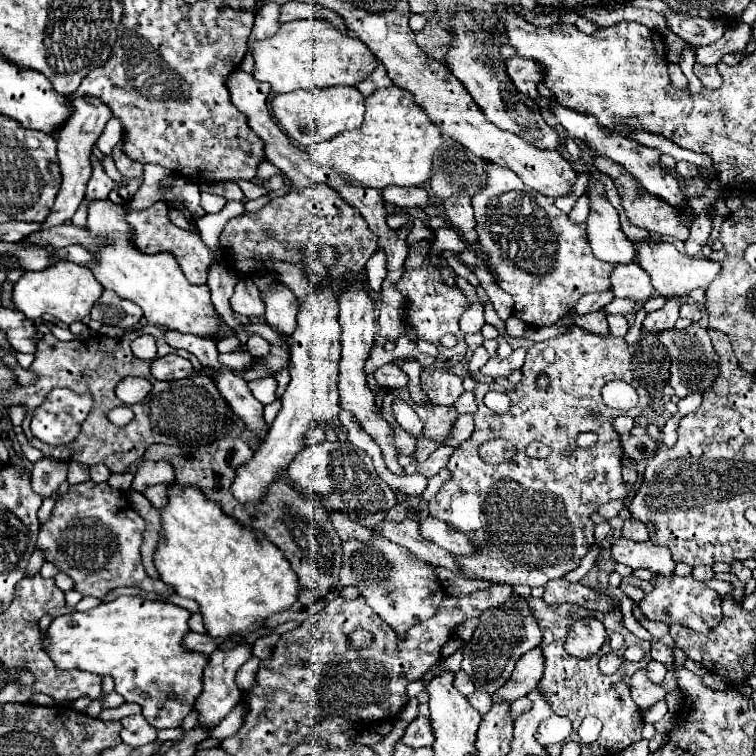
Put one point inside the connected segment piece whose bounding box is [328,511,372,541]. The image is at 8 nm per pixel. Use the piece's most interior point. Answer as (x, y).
(346, 528)

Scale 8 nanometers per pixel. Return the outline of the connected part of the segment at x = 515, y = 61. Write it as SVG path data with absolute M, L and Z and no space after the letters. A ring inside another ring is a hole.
M510 57L506 61L506 75L510 77L510 81L516 85L516 89L522 95L526 95L530 99L538 97L536 83L542 81L542 75L538 75L538 63L534 63L532 59Z

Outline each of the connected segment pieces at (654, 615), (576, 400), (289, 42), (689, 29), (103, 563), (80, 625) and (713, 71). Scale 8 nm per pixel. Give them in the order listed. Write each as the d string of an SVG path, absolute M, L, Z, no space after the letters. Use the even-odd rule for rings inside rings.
M656 575L656 585L652 593L648 593L640 605L642 613L650 621L664 621L664 623L682 623L684 627L690 627L694 631L710 631L716 627L722 609L720 609L720 597L716 591L704 587L704 583L696 581L694 577L678 577L678 575Z
M572 327L570 333L562 337L554 337L542 343L536 343L528 349L526 363L522 367L522 381L514 387L514 391L504 391L512 405L506 413L490 413L490 409L484 405L484 393L488 389L500 389L494 387L494 383L488 387L488 383L480 383L474 389L478 411L474 413L474 433L468 441L464 441L460 447L454 449L448 469L452 471L452 479L446 481L440 491L430 499L428 509L432 517L438 517L446 521L450 527L466 533L470 541L478 543L482 547L482 553L476 557L458 557L464 577L468 579L486 579L496 583L508 583L508 585L528 585L538 587L546 585L550 579L560 579L568 571L576 569L580 565L580 559L588 553L588 549L594 545L594 521L590 519L592 513L598 511L600 505L612 501L612 499L624 499L628 495L624 483L622 483L622 445L618 433L612 429L612 419L622 415L618 409L610 409L604 405L600 389L608 381L626 381L630 383L638 395L638 407L630 409L628 415L636 417L640 415L642 407L650 401L650 395L644 387L638 385L638 381L632 377L630 371L630 355L626 351L626 341L618 337L602 339L582 327ZM554 349L556 357L552 363L544 359L544 351ZM538 373L548 373L550 387L546 391L536 389L534 381ZM592 411L600 411L600 419L592 419ZM592 431L598 435L598 443L592 449L582 449L576 445L578 433ZM488 439L506 439L516 447L516 455L500 465L492 465L480 459L478 455L478 443L484 443ZM532 441L540 441L550 447L550 455L546 459L532 459L526 455L526 447Z
M298 19L294 23L284 23L274 37L254 43L252 55L256 63L254 79L270 83L274 93L290 93L296 89L318 89L330 85L358 85L378 67L376 55L370 53L366 45L362 45L356 37L344 35L338 27L322 19Z
M662 5L662 13L666 15L668 27L678 29L678 37L682 37L688 43L694 45L710 45L718 41L724 35L724 21L718 19L700 19L700 17L688 17L670 11L666 5Z
M86 481L82 485L70 487L70 491L64 497L56 499L52 519L40 527L38 547L44 549L44 555L48 561L56 563L62 573L72 577L74 589L80 595L92 595L92 597L104 599L112 589L118 589L118 587L138 587L142 591L162 595L162 593L168 593L168 589L172 591L172 587L166 585L162 579L148 577L148 573L146 573L146 569L142 565L142 555L140 555L144 531L146 531L144 519L132 509L130 501L126 499L126 495L122 491L112 489L108 483Z
M118 597L110 603L100 603L86 613L74 611L56 617L44 631L42 647L62 671L80 669L96 673L98 677L110 675L116 685L114 691L128 703L138 703L142 707L142 715L156 731L172 729L182 725L182 719L190 713L190 705L194 705L198 691L202 691L202 667L206 665L204 655L190 653L182 647L182 637L188 631L188 619L190 611L172 603L146 601L142 597Z
M716 65L714 67L694 67L694 73L698 75L698 79L704 83L706 89L720 89L722 87L722 75L718 73Z

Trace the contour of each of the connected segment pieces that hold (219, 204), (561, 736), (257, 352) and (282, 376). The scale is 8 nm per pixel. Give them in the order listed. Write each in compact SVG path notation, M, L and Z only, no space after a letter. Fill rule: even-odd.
M202 193L200 205L204 207L206 213L218 213L224 207L224 203L226 203L224 197L218 197L218 195L212 195L212 193Z
M552 715L544 719L536 731L536 739L540 745L552 745L552 743L564 743L574 733L570 719Z
M253 335L247 342L247 351L255 358L261 358L270 350L270 344L261 336Z
M289 365L281 369L275 376L276 381L278 381L278 389L276 390L276 396L280 398L290 381L289 375Z

